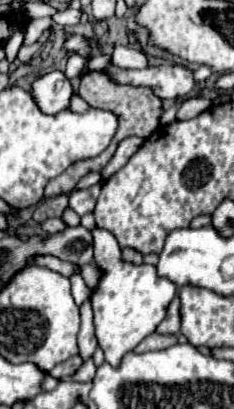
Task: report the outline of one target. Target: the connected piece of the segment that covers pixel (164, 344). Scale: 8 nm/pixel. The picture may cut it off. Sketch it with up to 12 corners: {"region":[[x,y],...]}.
{"region":[[162,334],[146,336],[136,354],[164,350],[176,344],[176,336]]}

